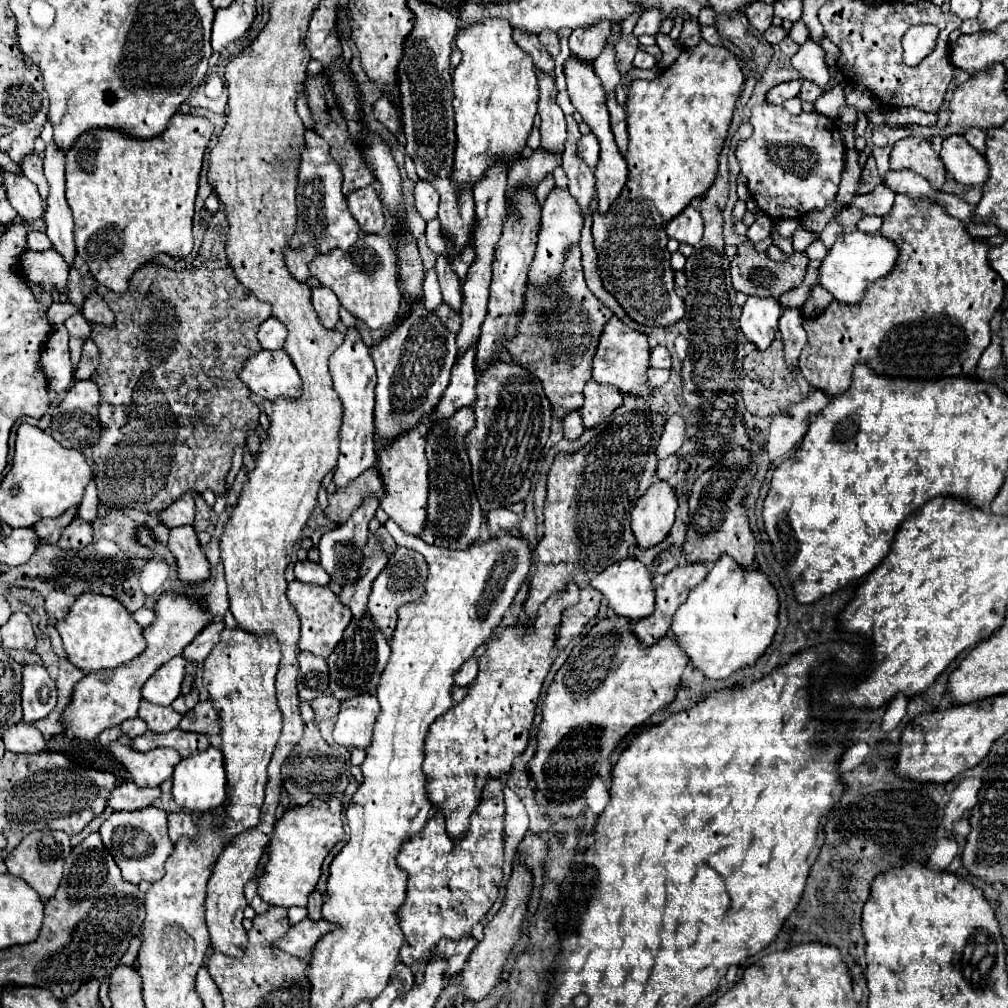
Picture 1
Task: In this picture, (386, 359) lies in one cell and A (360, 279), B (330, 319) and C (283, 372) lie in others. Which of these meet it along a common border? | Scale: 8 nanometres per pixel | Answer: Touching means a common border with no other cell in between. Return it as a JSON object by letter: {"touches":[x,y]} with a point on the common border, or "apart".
{"A":{"touches":[398,322]},"B":"apart","C":"apart"}

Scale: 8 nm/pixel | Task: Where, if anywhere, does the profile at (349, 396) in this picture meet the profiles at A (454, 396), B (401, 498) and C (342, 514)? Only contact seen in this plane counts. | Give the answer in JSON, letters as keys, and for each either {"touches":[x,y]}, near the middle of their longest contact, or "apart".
{"A":"apart","B":{"touches":[377,457]},"C":{"touches":[356,478]}}

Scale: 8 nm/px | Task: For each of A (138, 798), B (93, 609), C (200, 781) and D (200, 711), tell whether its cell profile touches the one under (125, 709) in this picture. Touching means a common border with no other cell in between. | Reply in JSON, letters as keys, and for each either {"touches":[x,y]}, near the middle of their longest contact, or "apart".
{"A":"apart","B":{"touches":[126,662]},"C":"apart","D":"apart"}

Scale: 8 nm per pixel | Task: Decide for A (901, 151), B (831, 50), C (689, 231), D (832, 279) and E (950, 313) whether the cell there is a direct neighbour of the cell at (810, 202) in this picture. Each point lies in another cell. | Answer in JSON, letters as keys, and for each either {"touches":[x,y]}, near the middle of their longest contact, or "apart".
{"A":"apart","B":"apart","C":"apart","D":"apart","E":"apart"}

